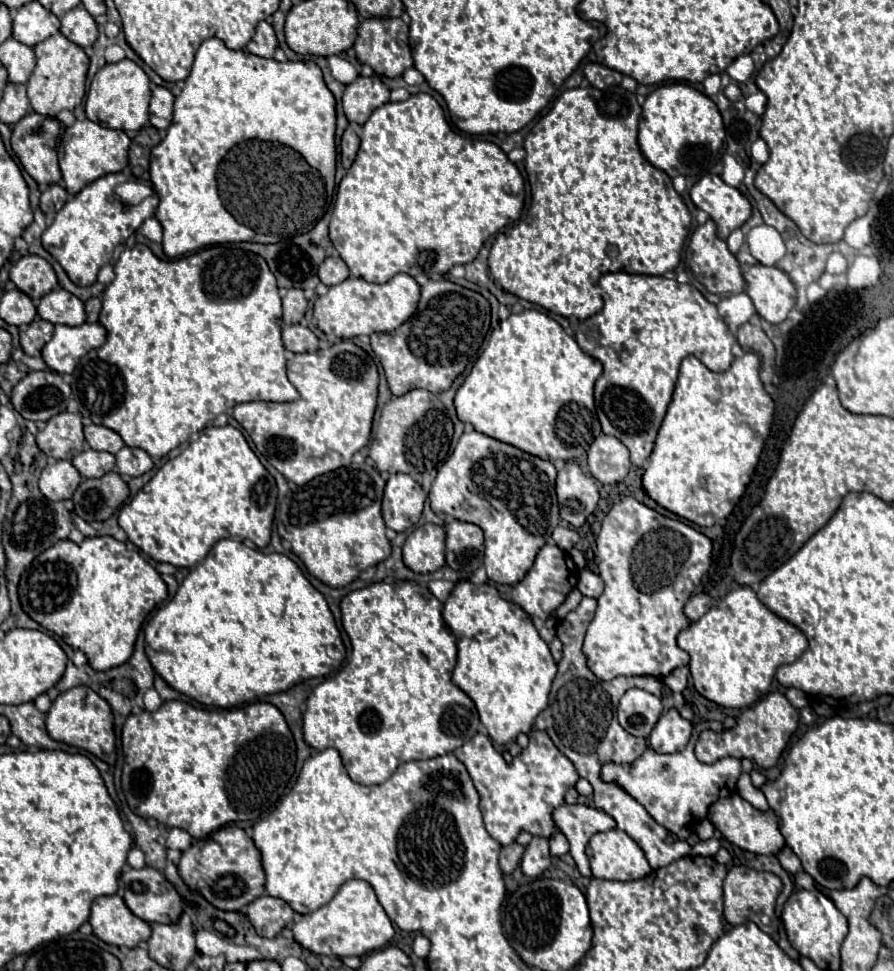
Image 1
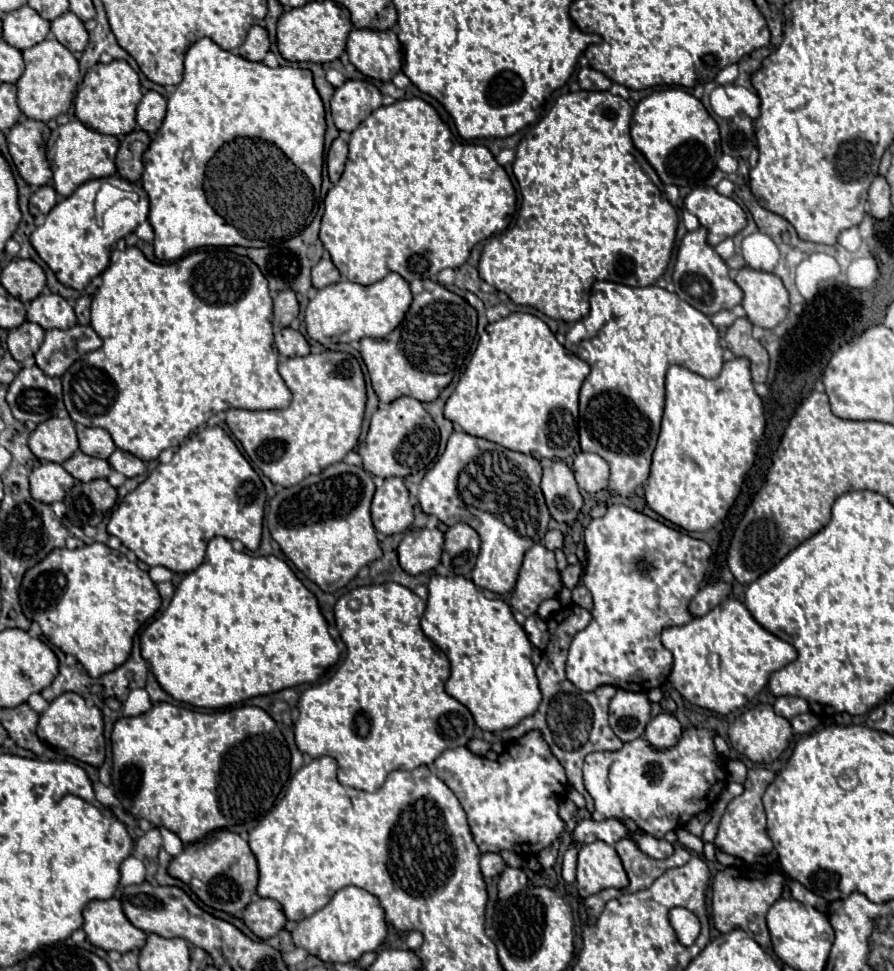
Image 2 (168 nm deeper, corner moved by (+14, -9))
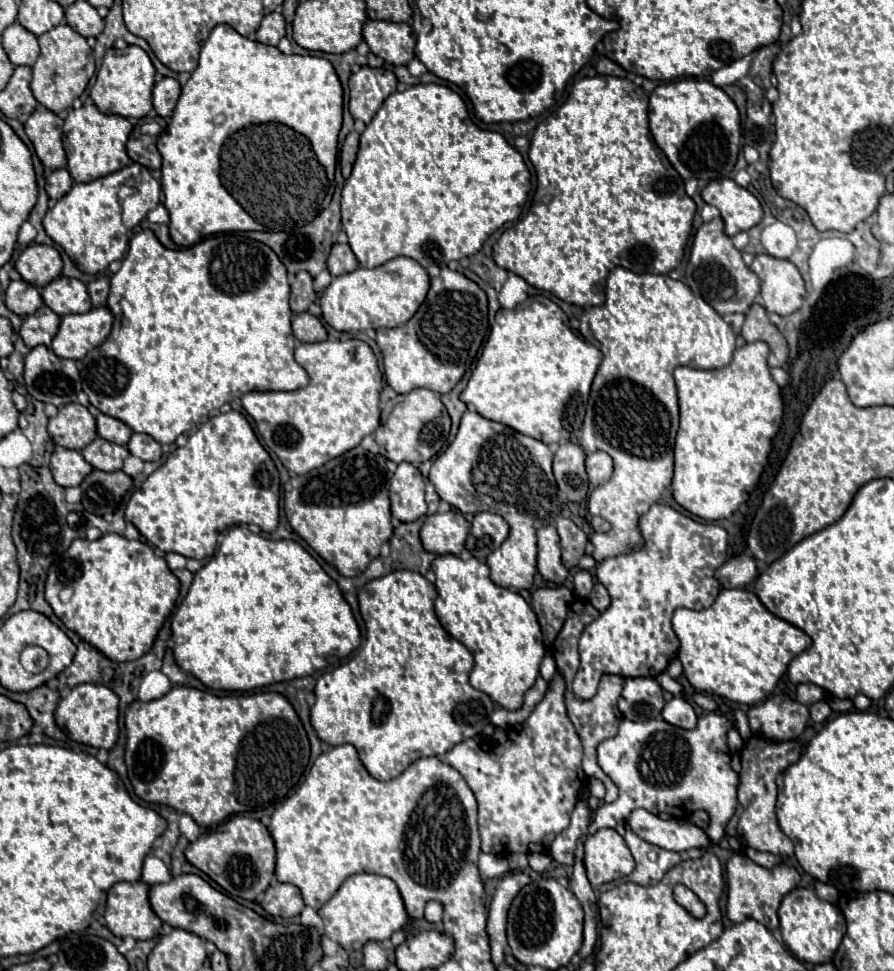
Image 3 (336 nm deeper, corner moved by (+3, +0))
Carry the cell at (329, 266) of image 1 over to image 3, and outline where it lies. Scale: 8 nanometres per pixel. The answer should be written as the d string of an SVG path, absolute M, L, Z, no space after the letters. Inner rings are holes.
M337 243L337 245L333 245L333 249L329 253L327 267L329 267L329 271L331 271L333 277L339 277L343 273L355 271L359 265L357 265L357 259L355 259L355 255L353 255L353 251L351 251L349 245Z

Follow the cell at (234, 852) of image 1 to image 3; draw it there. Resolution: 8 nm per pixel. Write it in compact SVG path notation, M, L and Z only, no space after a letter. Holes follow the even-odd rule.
M231 817L217 829L203 833L195 843L185 849L185 857L191 865L199 867L231 897L247 901L257 899L273 883L275 877L275 845L263 823L249 817Z

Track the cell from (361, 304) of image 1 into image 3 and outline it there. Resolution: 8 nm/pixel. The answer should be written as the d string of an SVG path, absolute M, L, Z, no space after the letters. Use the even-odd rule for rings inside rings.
M397 257L375 269L355 269L341 277L323 291L319 305L323 319L337 331L367 331L379 327L401 327L405 325L419 305L425 301L429 289L427 271L409 257Z

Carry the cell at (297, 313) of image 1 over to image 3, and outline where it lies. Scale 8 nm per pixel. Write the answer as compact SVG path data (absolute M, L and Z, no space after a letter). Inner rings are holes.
M301 271L295 275L295 279L291 281L291 311L293 313L303 313L307 311L307 307L315 301L315 291L313 291L313 279L309 273Z

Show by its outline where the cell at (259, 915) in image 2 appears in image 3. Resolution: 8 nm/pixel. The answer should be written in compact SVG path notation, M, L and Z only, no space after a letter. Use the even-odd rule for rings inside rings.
M275 883L275 885L271 885L271 889L265 891L261 907L273 917L291 919L301 913L305 903L301 899L301 891L295 885Z

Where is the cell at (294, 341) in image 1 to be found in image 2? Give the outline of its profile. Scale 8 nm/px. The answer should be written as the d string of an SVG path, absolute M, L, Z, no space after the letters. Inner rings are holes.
M282 328L276 332L276 348L282 356L308 356L310 344L308 340L294 328Z

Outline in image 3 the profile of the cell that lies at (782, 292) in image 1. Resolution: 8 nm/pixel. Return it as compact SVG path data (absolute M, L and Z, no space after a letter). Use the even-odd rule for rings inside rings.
M755 255L749 269L761 279L763 307L769 313L791 315L801 307L805 283L791 261L775 259L771 255Z

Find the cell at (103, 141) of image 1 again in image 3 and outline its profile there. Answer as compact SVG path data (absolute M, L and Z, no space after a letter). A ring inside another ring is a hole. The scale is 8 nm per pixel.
M81 105L79 109L71 109L65 119L65 145L67 145L67 171L73 181L85 183L119 171L131 163L125 151L125 143L129 139L133 125L119 115L103 115L95 105Z

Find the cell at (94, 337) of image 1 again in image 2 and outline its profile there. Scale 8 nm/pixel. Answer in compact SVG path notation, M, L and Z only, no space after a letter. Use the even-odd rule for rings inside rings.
M76 324L66 330L48 330L36 352L36 364L48 376L62 376L82 354L100 348L102 340L94 328Z

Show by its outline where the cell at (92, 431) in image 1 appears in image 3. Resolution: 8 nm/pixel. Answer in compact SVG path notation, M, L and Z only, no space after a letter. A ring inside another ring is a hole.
M97 413L95 421L97 421L97 435L101 439L111 441L111 443L119 443L119 445L127 445L133 431L123 421L103 415L103 413Z

